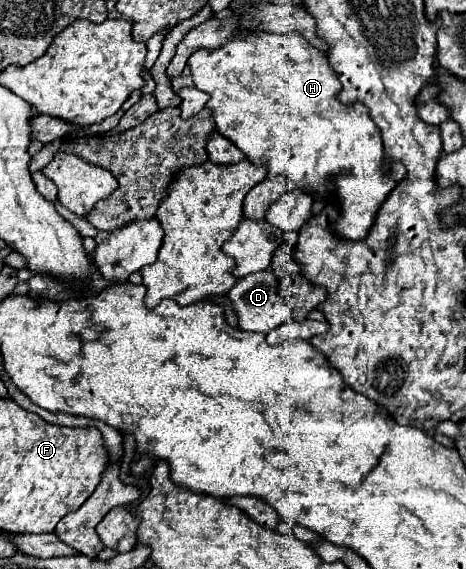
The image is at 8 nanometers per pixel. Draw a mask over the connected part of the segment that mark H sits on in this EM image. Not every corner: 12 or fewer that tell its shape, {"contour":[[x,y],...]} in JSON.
{"contour":[[254,31],[188,59],[216,129],[364,239],[406,175],[326,55]]}

